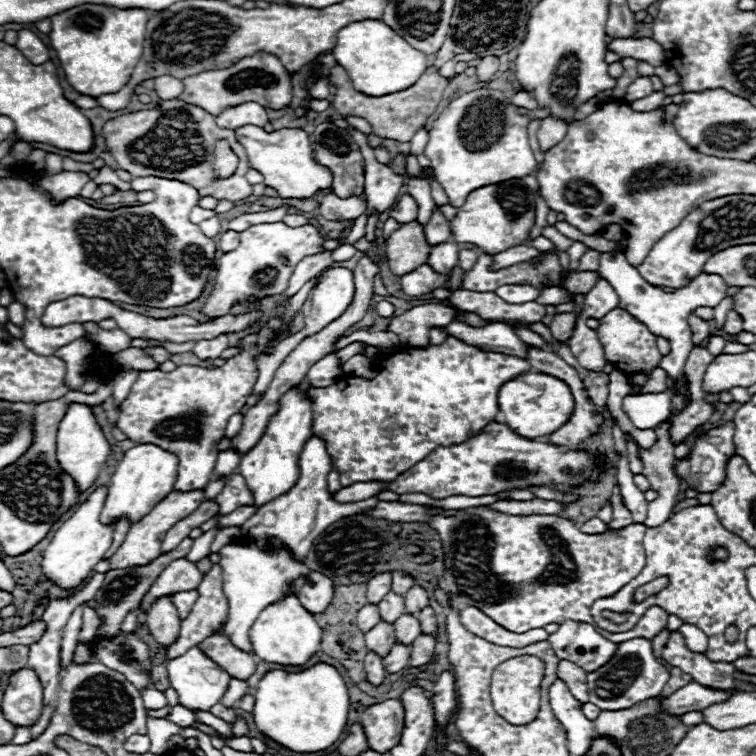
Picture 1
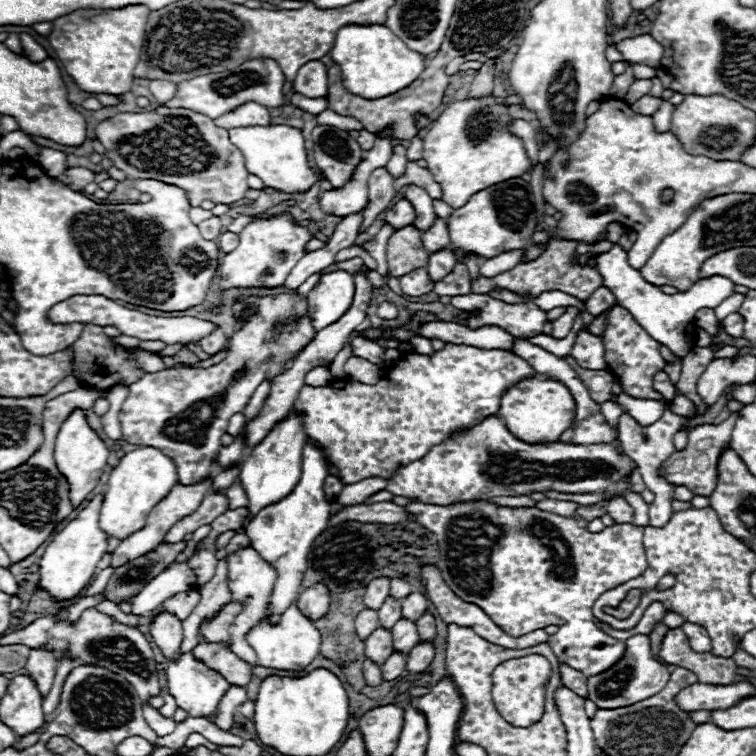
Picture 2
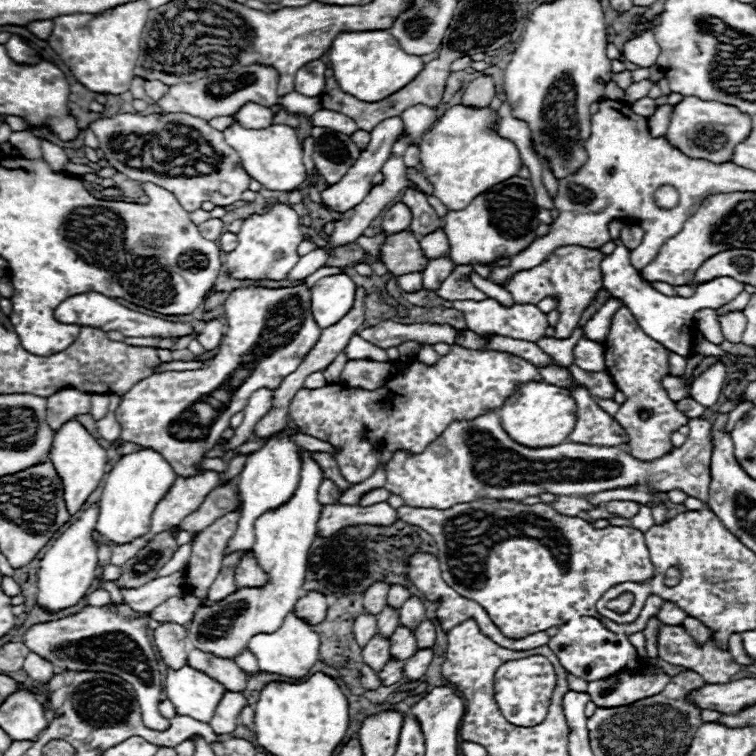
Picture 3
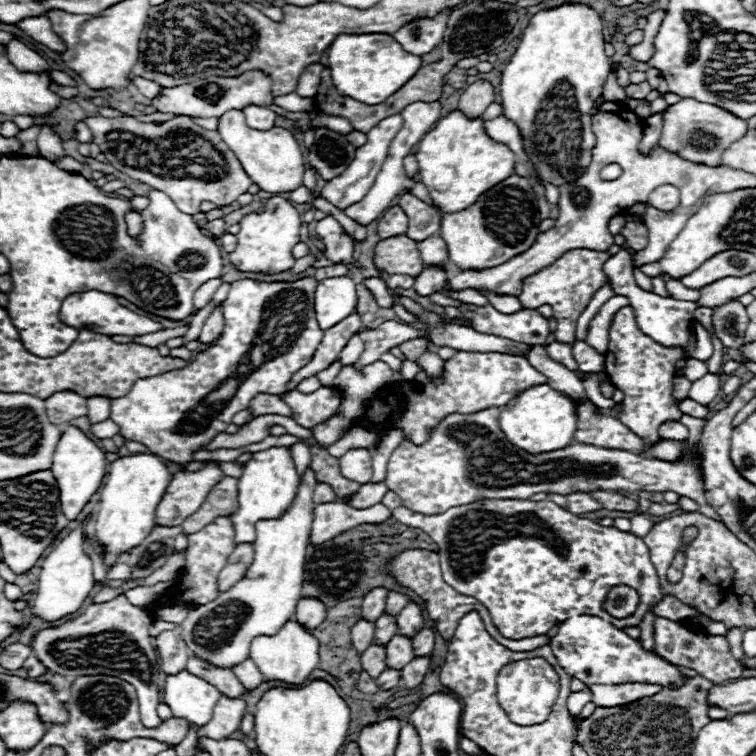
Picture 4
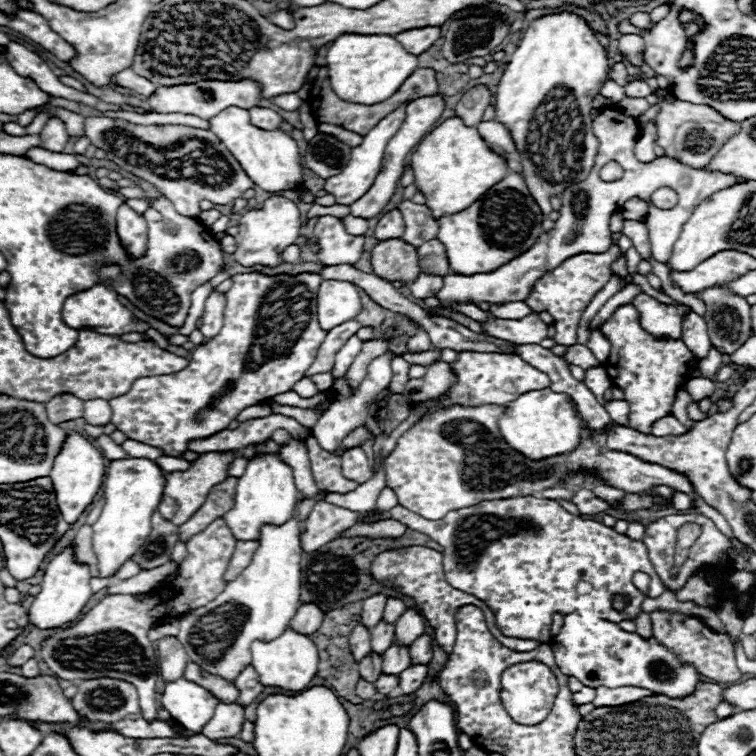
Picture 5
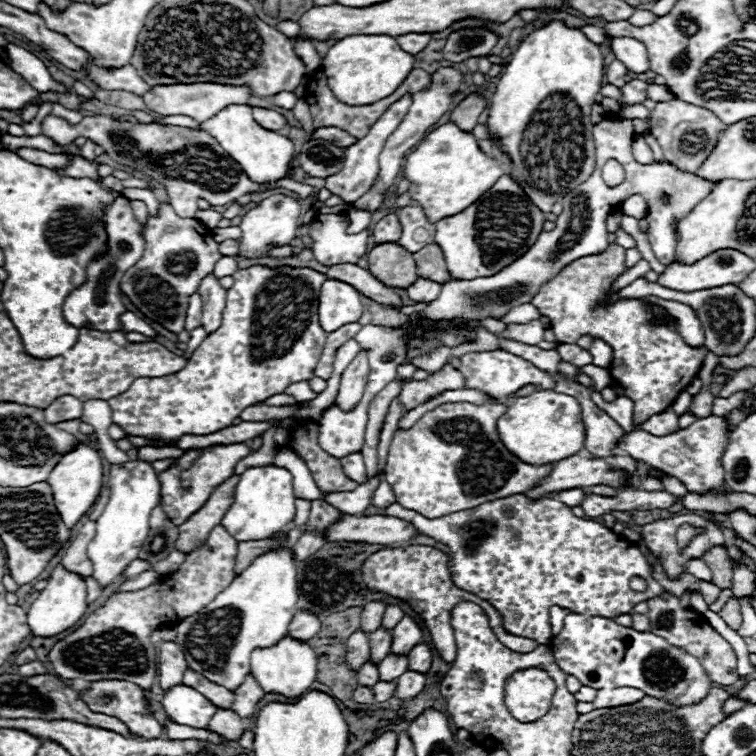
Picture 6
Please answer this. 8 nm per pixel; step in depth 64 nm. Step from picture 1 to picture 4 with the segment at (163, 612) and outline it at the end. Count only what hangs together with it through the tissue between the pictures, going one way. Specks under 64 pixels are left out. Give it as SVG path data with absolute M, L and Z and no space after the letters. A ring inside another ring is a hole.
M180 628L176 630L164 630L154 638L156 650L162 660L162 670L166 674L178 674L186 668L188 650L184 646L184 640L180 638Z

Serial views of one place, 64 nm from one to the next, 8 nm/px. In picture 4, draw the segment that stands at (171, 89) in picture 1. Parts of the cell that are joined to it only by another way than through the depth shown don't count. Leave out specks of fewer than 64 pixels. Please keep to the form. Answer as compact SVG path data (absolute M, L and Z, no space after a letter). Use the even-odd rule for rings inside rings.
M134 76L132 80L136 82L138 90L140 90L146 98L156 98L156 94L160 94L160 90L162 90L162 86L160 86L160 84L156 84L156 82L152 82L152 80L138 78L138 76Z

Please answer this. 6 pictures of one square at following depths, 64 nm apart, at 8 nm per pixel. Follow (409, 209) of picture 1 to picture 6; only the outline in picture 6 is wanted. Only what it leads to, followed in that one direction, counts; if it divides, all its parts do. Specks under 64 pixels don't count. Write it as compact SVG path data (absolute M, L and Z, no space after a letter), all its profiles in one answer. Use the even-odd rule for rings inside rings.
M388 214L384 216L376 226L374 226L374 242L376 244L382 244L382 242L398 242L402 234L402 226L400 226L400 220L396 214Z

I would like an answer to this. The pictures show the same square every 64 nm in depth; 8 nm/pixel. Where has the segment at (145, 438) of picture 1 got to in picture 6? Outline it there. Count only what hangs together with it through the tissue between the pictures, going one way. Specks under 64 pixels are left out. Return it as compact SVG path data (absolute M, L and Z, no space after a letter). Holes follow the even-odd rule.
M252 266L236 270L232 278L234 286L228 290L222 326L192 352L192 358L180 372L162 378L138 378L132 382L128 392L108 400L112 408L112 422L128 436L142 436L148 440L160 438L166 446L172 446L172 442L178 442L184 434L212 434L230 426L244 408L264 402L274 394L282 394L290 384L310 380L314 376L312 370L326 342L326 332L318 322L318 294L326 276L310 268L282 266L272 270Z

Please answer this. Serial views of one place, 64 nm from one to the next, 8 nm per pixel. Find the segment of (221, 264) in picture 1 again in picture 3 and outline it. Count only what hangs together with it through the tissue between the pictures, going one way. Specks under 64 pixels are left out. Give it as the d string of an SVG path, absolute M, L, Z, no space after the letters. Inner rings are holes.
M272 204L266 214L252 214L238 232L238 246L226 254L226 272L236 280L284 280L300 260L298 244L304 240L298 214L288 204Z

